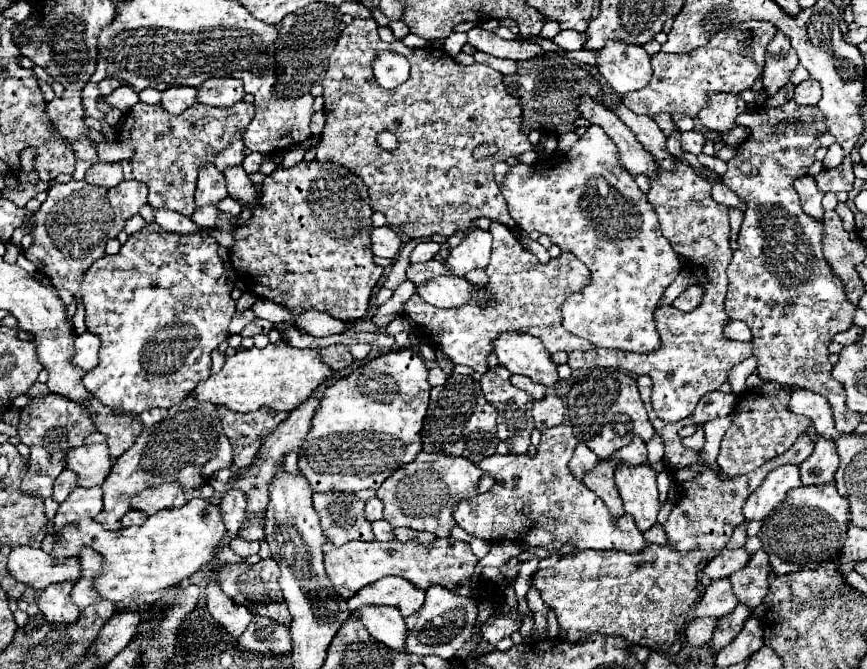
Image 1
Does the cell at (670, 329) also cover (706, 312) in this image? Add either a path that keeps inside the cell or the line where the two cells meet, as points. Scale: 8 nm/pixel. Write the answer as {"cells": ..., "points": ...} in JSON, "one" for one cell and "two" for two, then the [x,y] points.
{"cells":"one","points":[[688,319]]}

